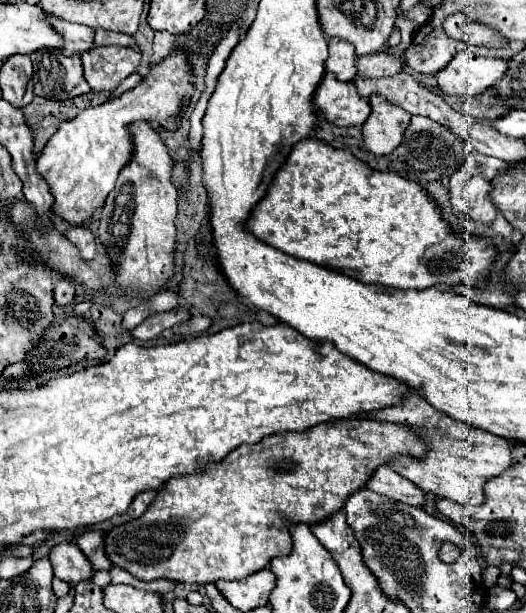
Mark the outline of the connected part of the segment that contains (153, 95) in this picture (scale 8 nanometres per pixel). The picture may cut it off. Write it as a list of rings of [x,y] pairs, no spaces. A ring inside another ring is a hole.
[[[175,48],[159,64],[149,68],[133,90],[127,90],[123,96],[111,98],[101,106],[81,110],[81,114],[73,120],[61,122],[37,162],[37,172],[47,180],[51,194],[55,196],[55,216],[61,216],[71,226],[79,226],[89,220],[93,212],[105,204],[121,168],[125,168],[131,160],[133,138],[129,138],[129,126],[143,120],[175,132],[179,128],[187,86],[193,86],[193,70],[183,48]]]

